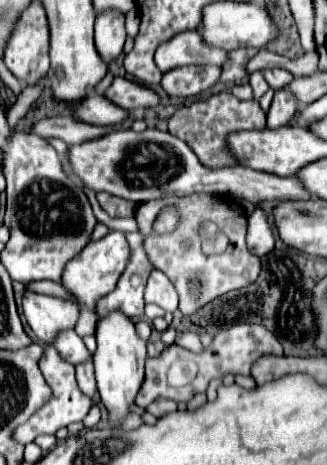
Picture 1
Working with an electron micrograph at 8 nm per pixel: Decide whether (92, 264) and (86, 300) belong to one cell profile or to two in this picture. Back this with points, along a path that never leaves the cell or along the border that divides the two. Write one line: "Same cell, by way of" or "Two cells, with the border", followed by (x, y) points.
Same cell, by way of (93, 282)

